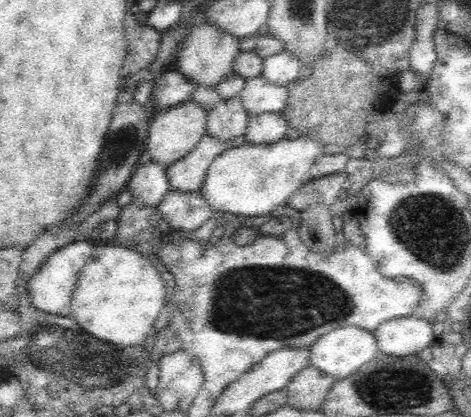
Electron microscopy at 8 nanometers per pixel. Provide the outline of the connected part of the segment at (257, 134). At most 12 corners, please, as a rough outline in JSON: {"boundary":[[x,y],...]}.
{"boundary":[[282,112],[250,116],[245,143],[277,143],[289,124]]}

